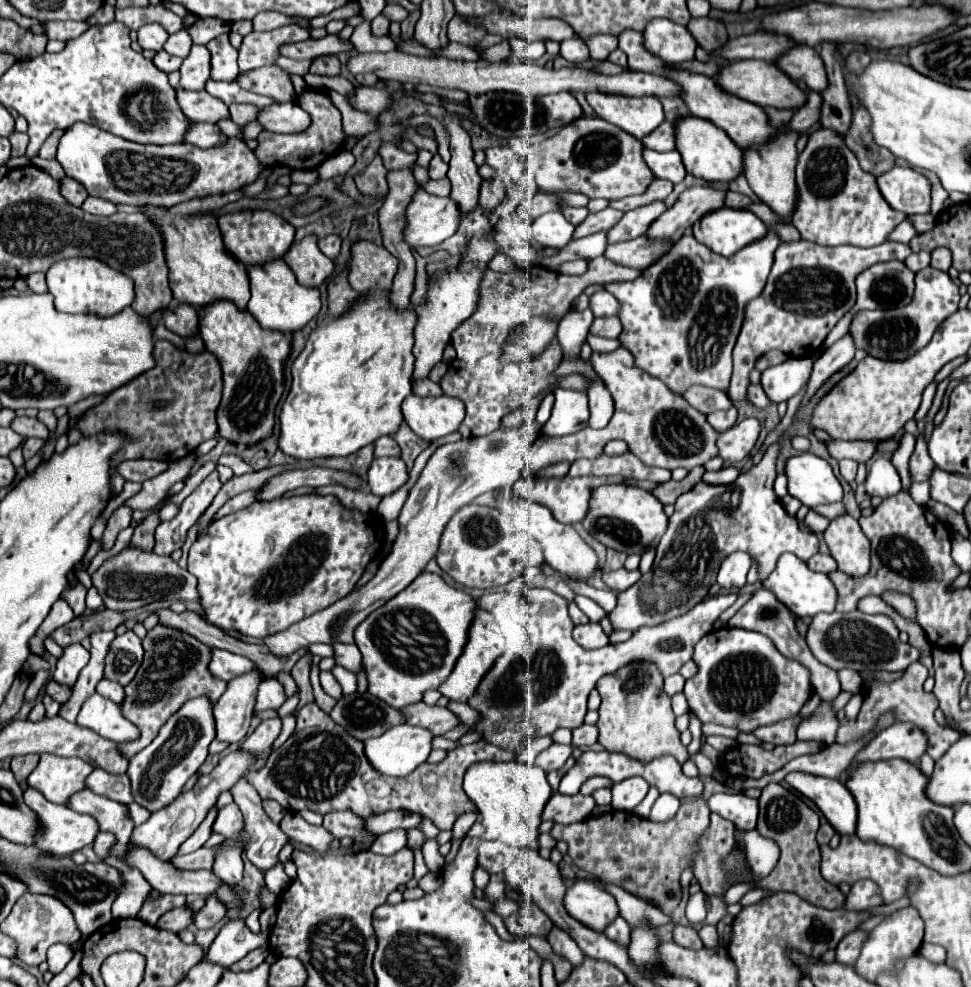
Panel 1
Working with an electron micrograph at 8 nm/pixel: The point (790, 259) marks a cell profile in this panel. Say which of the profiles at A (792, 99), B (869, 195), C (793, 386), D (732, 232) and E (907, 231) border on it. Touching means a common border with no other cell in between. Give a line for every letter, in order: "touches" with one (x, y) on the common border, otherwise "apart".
A: apart
B: touches (842, 244)
C: touches (801, 356)
D: apart
E: touches (897, 241)

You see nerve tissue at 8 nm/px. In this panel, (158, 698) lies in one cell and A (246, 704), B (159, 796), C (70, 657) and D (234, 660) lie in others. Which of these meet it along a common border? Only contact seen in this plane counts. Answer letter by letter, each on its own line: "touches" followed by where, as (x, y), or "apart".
A: touches (222, 694)
B: touches (170, 718)
C: apart
D: touches (210, 670)

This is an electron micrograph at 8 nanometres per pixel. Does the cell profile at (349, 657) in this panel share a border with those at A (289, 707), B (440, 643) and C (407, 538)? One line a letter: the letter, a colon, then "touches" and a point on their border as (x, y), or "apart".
A: apart
B: touches (361, 654)
C: touches (343, 642)

